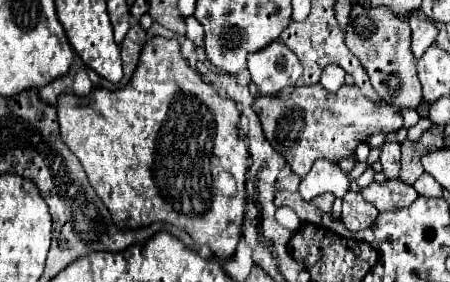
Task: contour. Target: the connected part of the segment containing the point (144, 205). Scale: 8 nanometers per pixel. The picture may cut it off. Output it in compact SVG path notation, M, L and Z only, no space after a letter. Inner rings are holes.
M150 37L140 51L138 67L124 89L108 91L96 87L86 97L74 93L60 95L58 123L62 141L80 159L90 185L108 207L116 227L140 227L166 221L190 233L196 245L208 245L218 259L226 261L234 255L242 237L246 205L244 181L248 171L248 149L238 129L240 113L232 99L220 97L218 91L204 83L200 73L188 65L176 39ZM222 171L236 177L236 197L228 199L216 187L214 181Z

